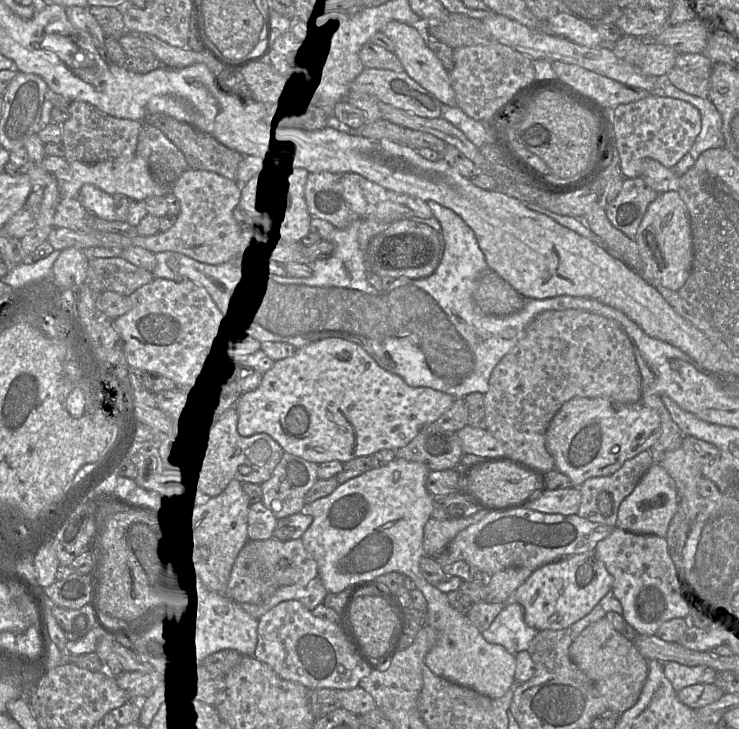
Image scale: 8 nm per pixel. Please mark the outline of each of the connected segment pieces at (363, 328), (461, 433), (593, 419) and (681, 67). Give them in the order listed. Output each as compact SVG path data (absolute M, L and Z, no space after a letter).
M432 200L426 203L441 225L445 240L442 260L430 276L421 279L396 278L387 290L378 291L367 280L365 254L358 242L362 220L355 220L344 229L334 229L330 238L335 246L334 252L327 258L310 262L313 274L308 278L275 274L254 268L236 270L230 263L214 266L172 251L154 253L157 266L153 274L155 277L174 281L176 277L182 277L204 287L215 310L230 325L256 337L262 344L285 342L299 349L324 338L342 338L362 346L382 368L400 376L409 386L429 387L455 398L463 398L473 392L485 395L495 366L523 337L526 326L538 314L548 310L583 310L617 321L634 347L640 351L653 374L656 374L656 368L661 363L669 359L679 359L698 370L703 370L700 364L679 348L649 336L625 313L596 299L568 295L525 299L524 306L513 314L503 317L483 314L476 307L473 296L481 275L489 268L475 233L452 210Z
M466 425L457 431L463 452L475 454L482 458L493 458L505 455L503 444L487 429Z
M574 397L565 402L551 420L545 441L548 451L554 458L555 468L569 477L573 487L580 487L589 478L612 475L627 460L651 449L659 439L661 431L658 412L641 401L625 404L599 397Z
M681 54L667 74L669 82L677 89L699 98L707 98L714 63L704 54Z

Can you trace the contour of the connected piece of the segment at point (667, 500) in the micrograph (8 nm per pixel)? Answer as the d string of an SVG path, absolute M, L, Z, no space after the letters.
M655 461L633 492L622 501L616 527L634 533L666 537L678 505L679 494L675 480L658 461Z

